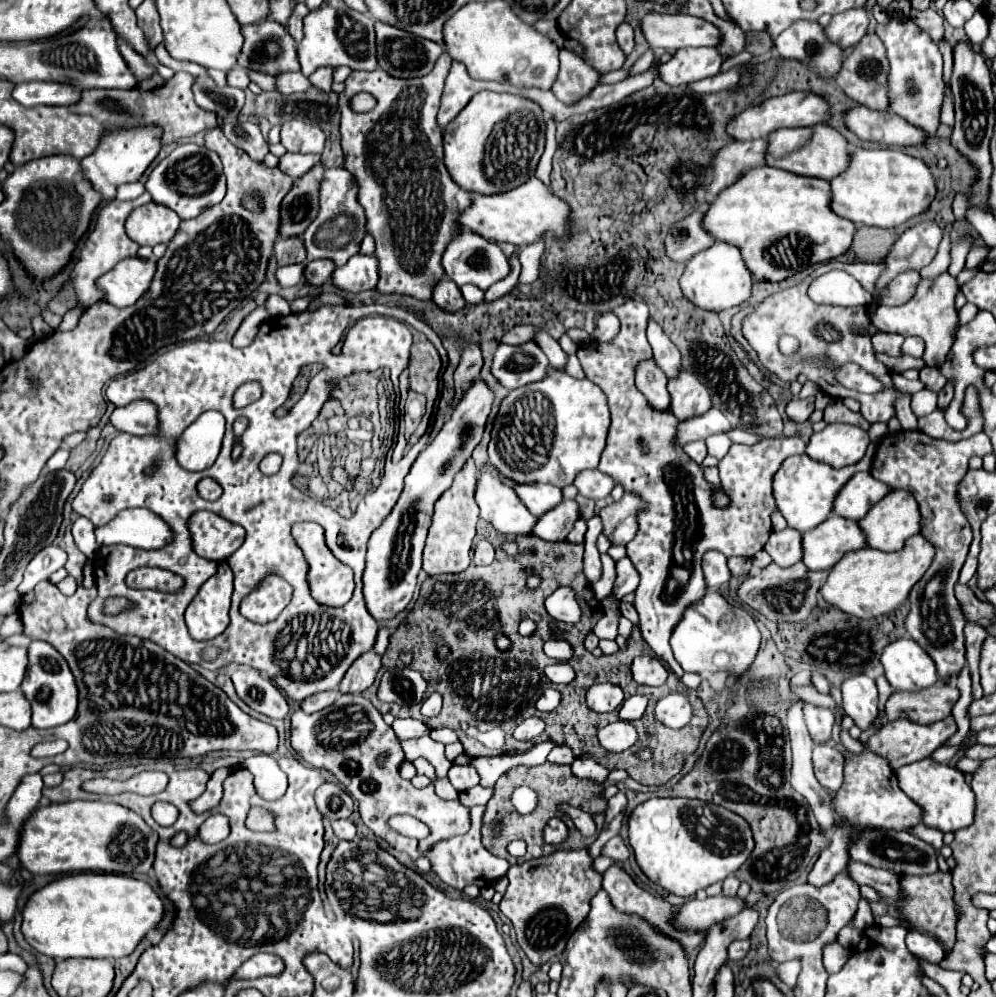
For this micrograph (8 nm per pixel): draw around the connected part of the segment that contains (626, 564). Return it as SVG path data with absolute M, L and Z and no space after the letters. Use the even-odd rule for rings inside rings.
M629 557L617 561L617 581L615 581L615 597L621 599L627 593L633 593L639 583L639 573L633 567Z

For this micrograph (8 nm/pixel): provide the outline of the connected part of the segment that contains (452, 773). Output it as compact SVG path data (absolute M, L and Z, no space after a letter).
M465 765L465 767L451 767L449 773L447 773L451 785L457 789L457 791L467 791L471 787L475 787L479 783L479 775L475 771L473 765Z

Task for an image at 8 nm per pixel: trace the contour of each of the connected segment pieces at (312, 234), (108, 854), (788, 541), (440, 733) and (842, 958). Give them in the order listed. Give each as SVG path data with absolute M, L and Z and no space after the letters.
M343 167L327 169L319 187L319 215L303 235L307 261L331 259L335 267L341 267L355 253L359 253L363 237L365 237L365 213L357 203L357 187L353 175L349 171L343 171Z
M105 801L51 803L27 819L17 857L33 875L63 875L81 871L145 875L153 867L157 833L131 809Z
M791 527L783 531L773 531L769 541L765 543L765 551L779 567L791 567L803 559L801 533Z
M433 729L431 731L431 737L443 745L447 743L455 743L457 741L457 733L453 729Z
M833 943L823 951L823 963L829 973L837 973L847 963L847 959L849 959L849 951L839 943Z

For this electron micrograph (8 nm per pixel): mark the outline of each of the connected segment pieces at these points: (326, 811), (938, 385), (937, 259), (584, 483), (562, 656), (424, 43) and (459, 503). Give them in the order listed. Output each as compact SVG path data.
M325 783L315 791L315 803L323 817L347 819L353 813L353 799L335 783Z
M923 367L921 369L921 381L931 391L941 391L945 387L945 377L939 373L939 369L933 369L933 367Z
M951 226L945 227L943 231L943 239L939 244L937 255L934 257L933 261L925 266L921 271L920 275L923 278L930 280L935 279L940 273L945 272L950 265L950 248L951 248L951 239L950 239L950 230Z
M589 469L589 471L581 471L581 475L575 477L573 485L577 487L579 495L589 497L589 499L603 499L613 491L613 479L609 479L609 475L601 475L599 469Z
M551 637L543 648L547 657L559 659L559 661L565 661L571 657L571 645L567 641L563 641L561 637Z
M375 21L375 31L377 31L377 65L383 71L387 71L391 77L399 77L399 79L423 77L431 73L435 61L443 53L443 47L439 43L423 39L419 35L413 35L409 31L403 31L383 21Z
M469 457L465 461L465 465L457 471L453 485L437 499L433 525L429 527L427 543L423 549L423 569L429 575L461 573L469 567L471 545L473 545L473 537L475 537L475 525L479 519L477 503L473 499L475 483L477 483L477 467L475 467L475 461Z

